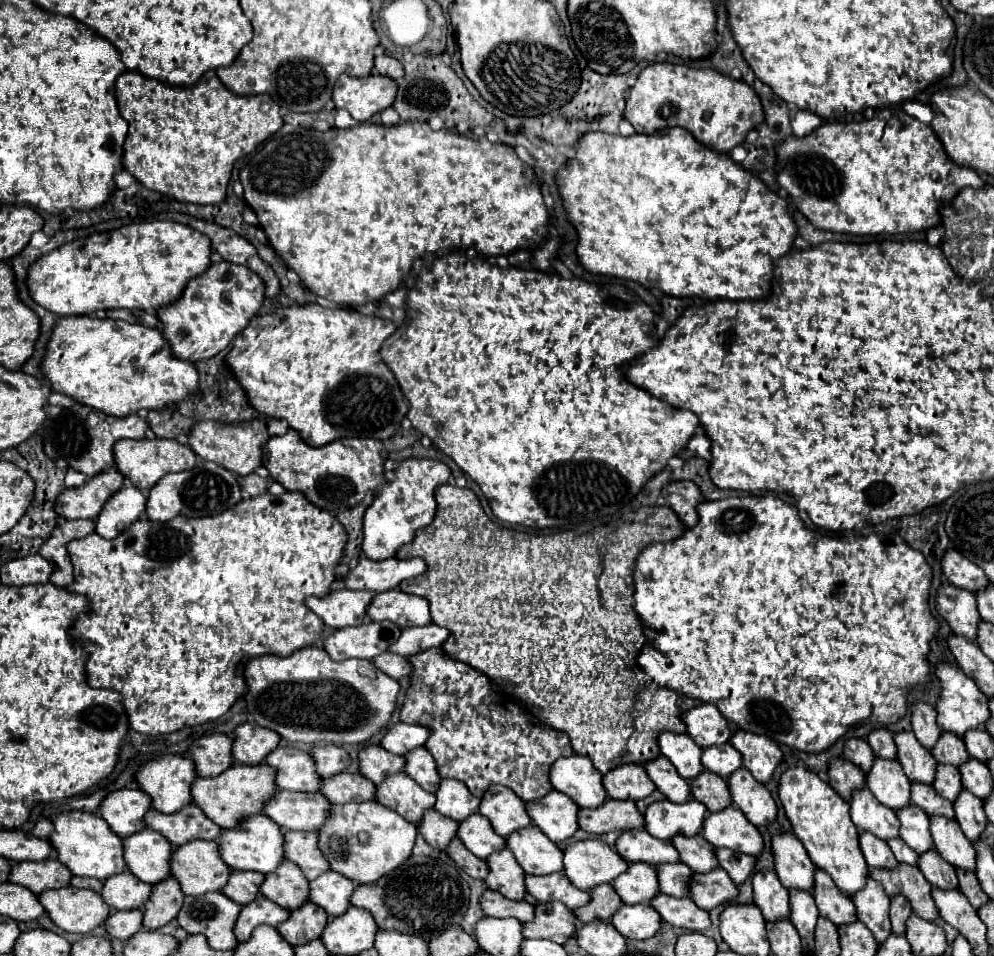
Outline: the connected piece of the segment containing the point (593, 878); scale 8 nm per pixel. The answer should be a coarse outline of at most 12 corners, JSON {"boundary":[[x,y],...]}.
{"boundary":[[601,840],[571,842],[563,874],[581,890],[613,882],[627,862]]}

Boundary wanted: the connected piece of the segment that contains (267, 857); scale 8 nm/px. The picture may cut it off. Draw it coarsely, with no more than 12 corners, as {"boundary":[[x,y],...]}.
{"boundary":[[265,814],[223,828],[221,860],[267,874],[285,860],[281,828]]}

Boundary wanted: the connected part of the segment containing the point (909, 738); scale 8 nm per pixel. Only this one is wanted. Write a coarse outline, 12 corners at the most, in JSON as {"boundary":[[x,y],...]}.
{"boundary":[[911,730],[897,732],[897,762],[911,782],[931,784],[937,760]]}

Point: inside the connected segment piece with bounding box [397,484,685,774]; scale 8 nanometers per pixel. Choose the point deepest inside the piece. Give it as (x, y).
(561, 634)

